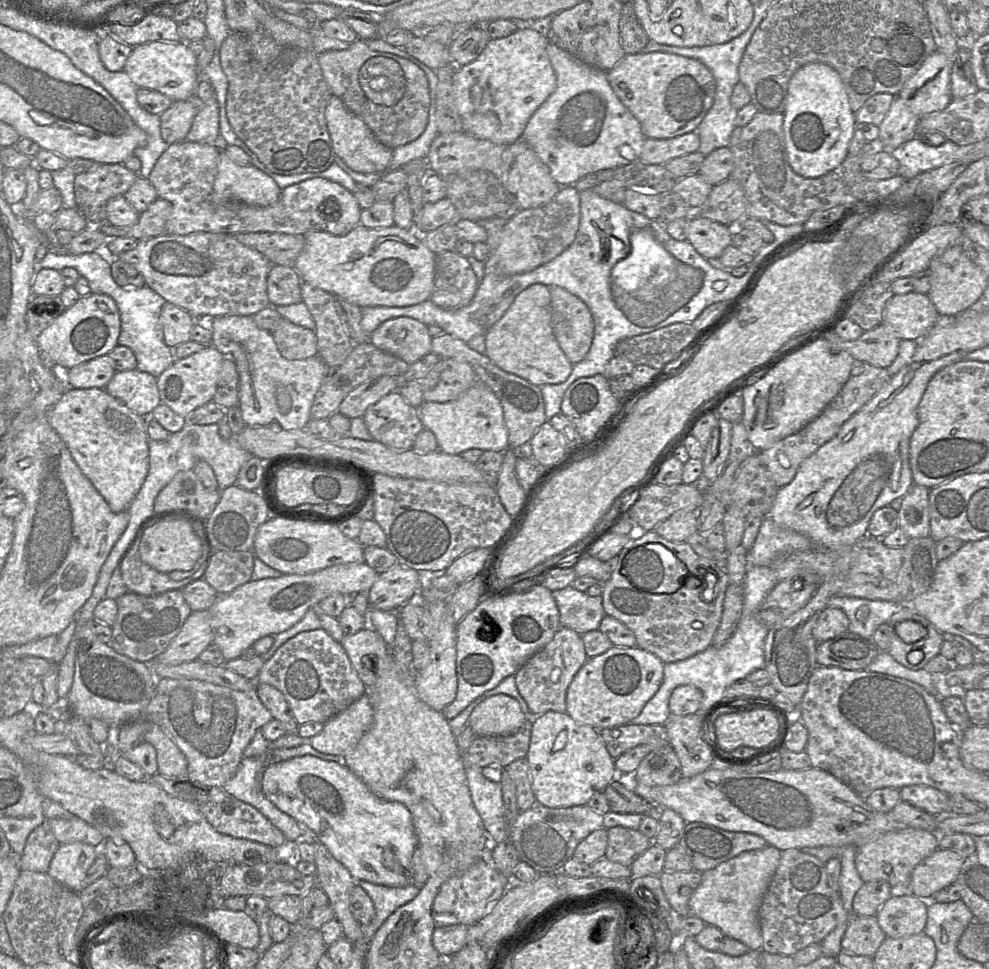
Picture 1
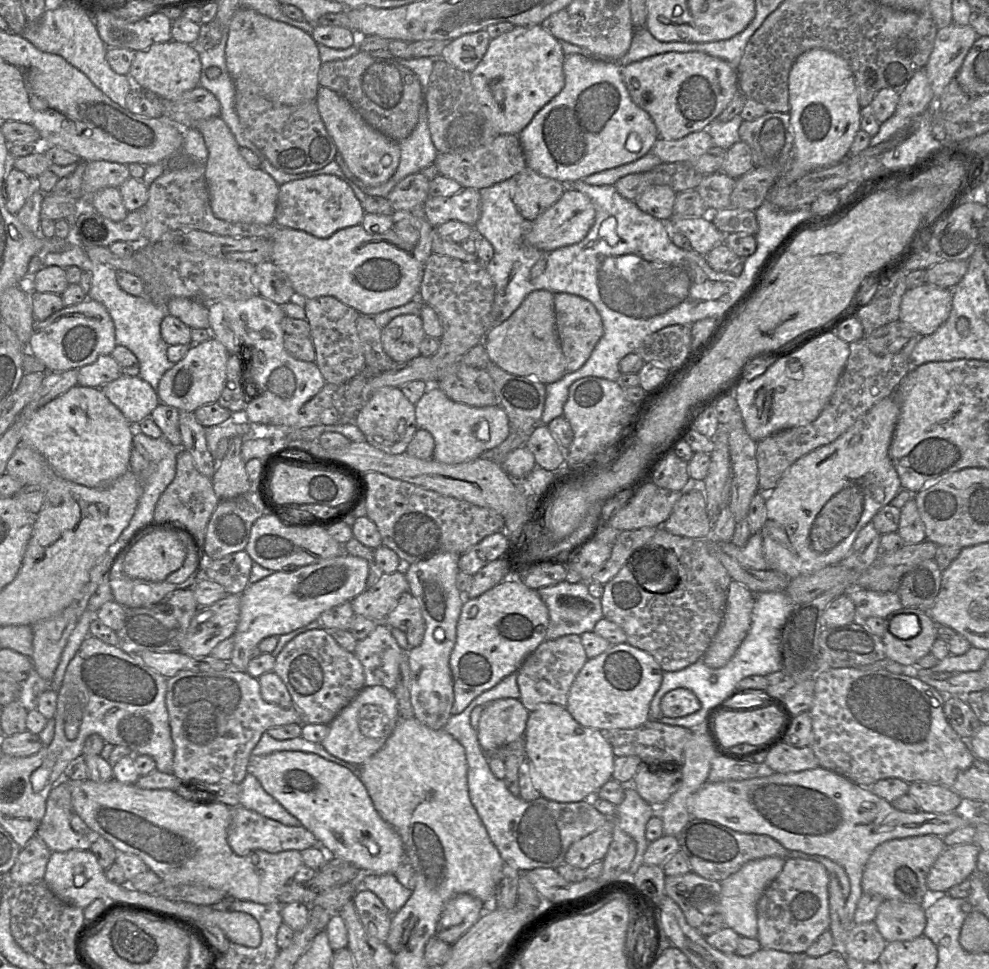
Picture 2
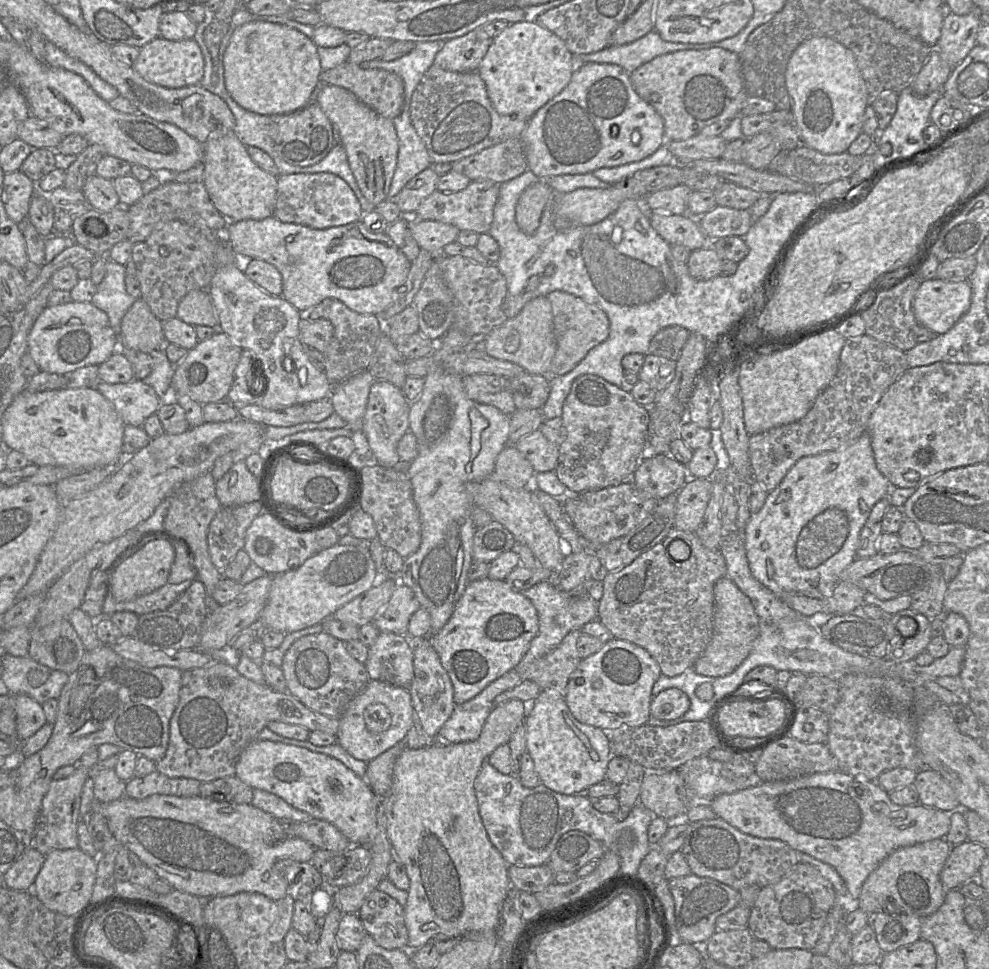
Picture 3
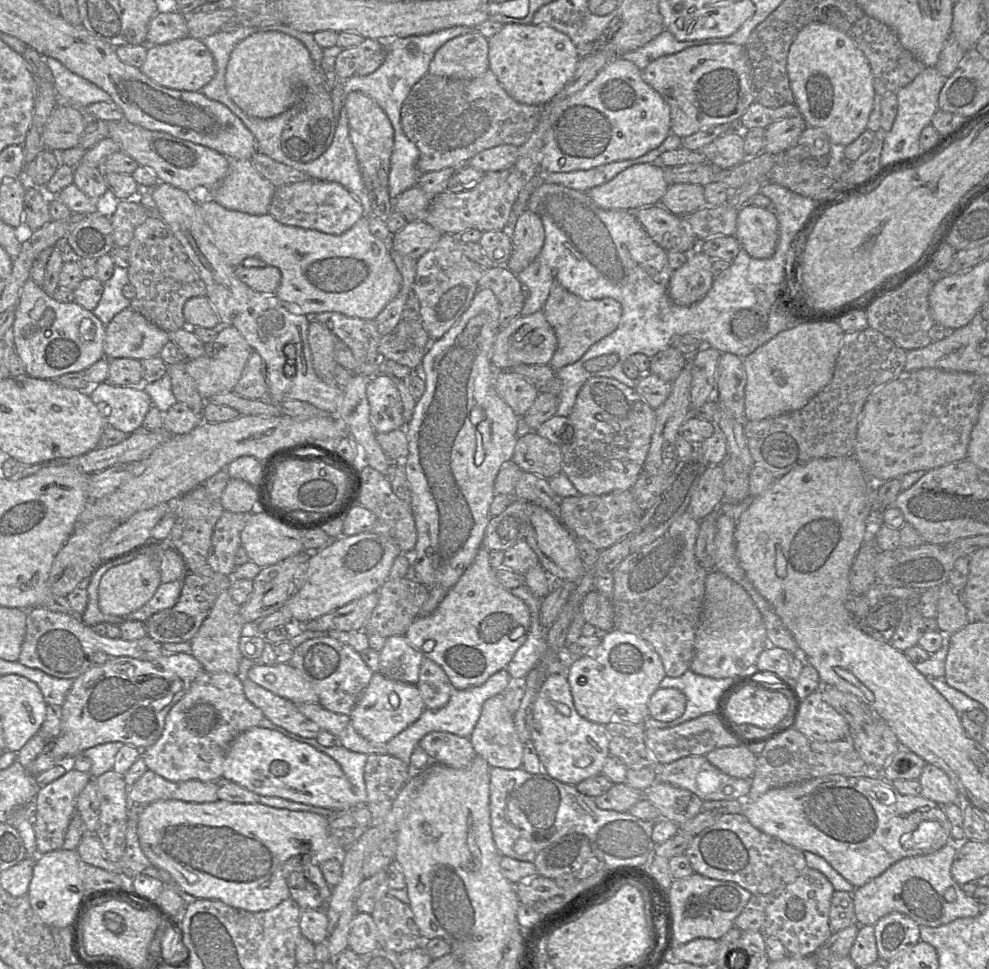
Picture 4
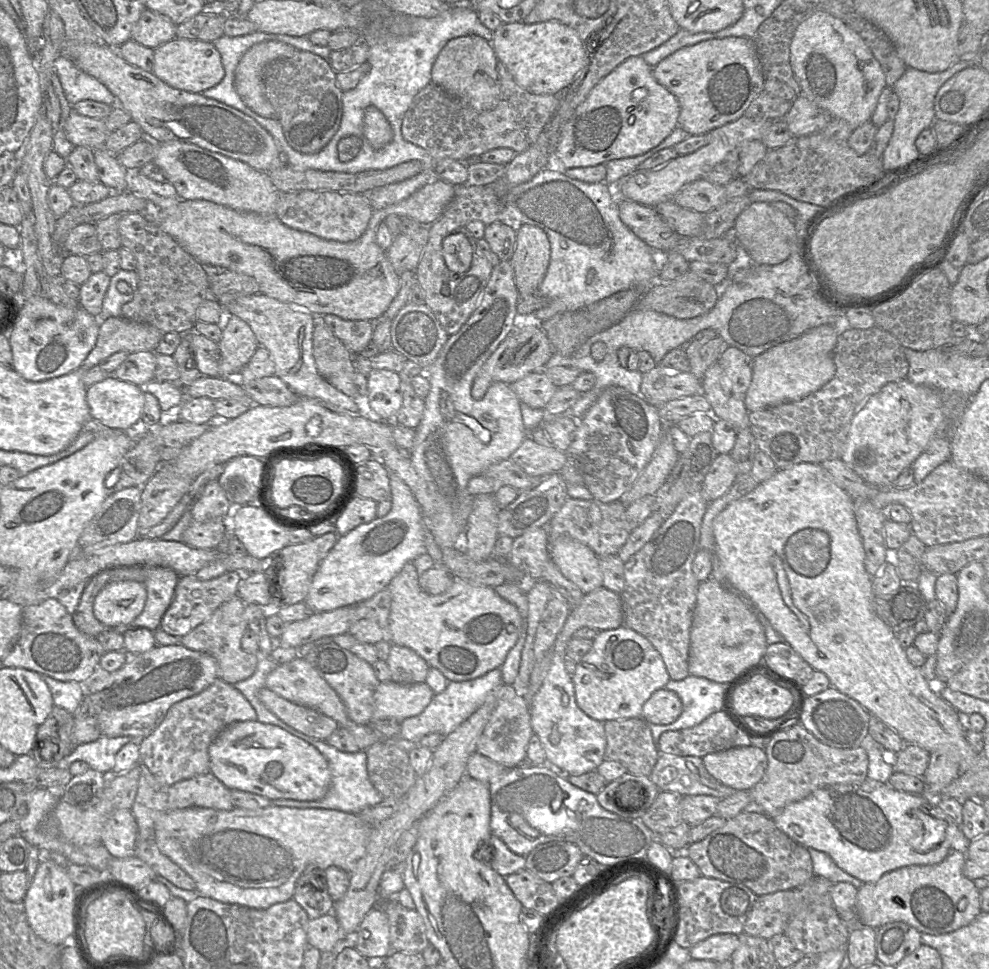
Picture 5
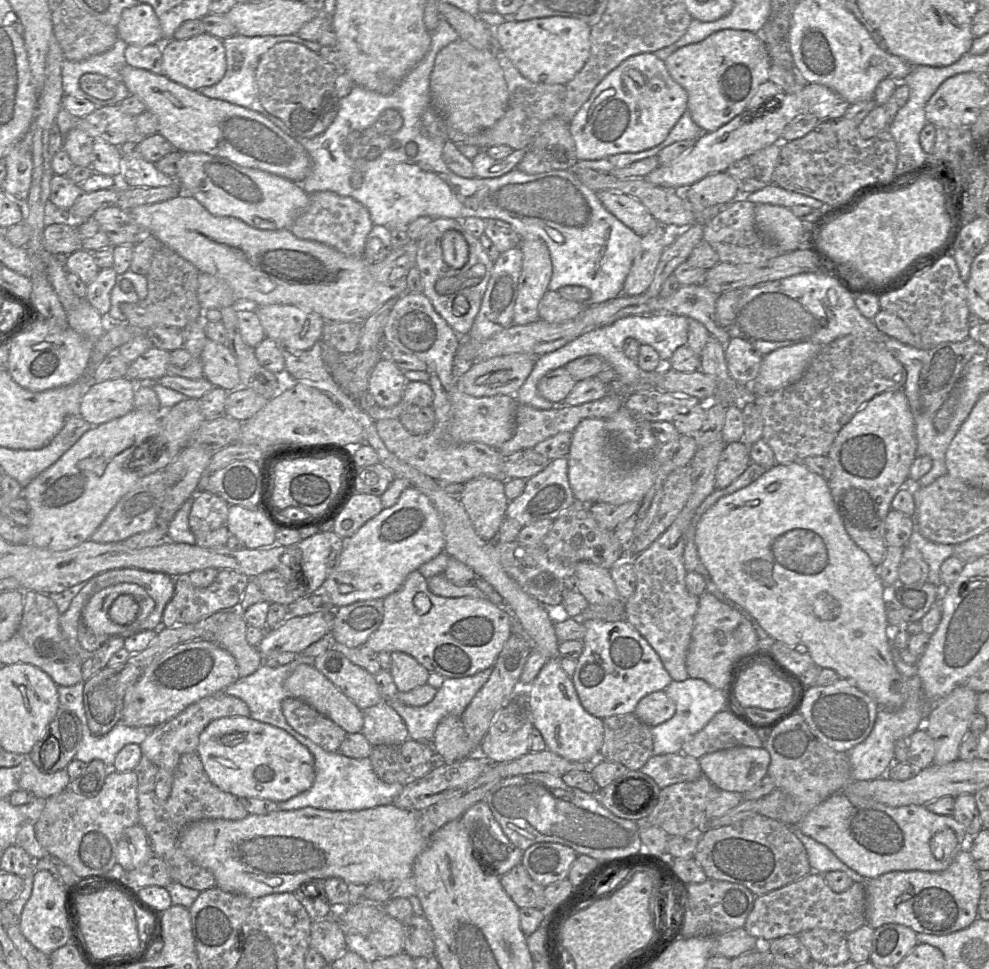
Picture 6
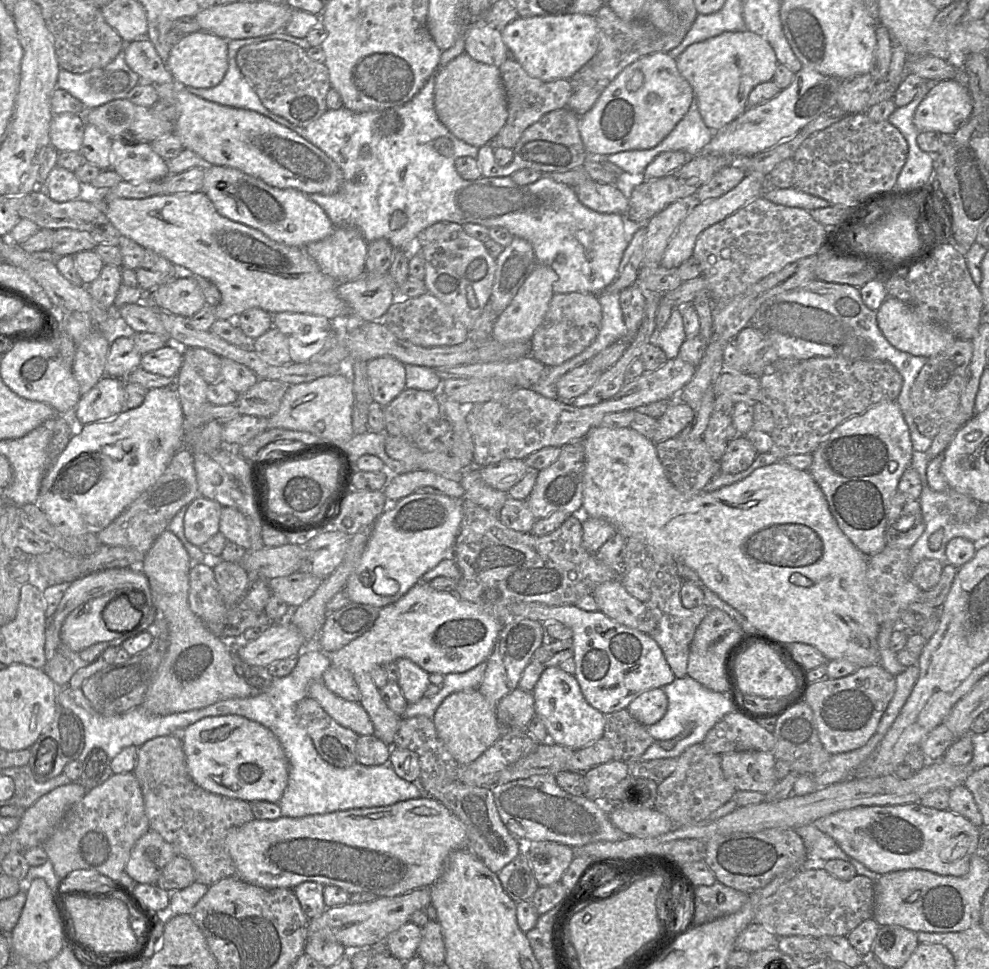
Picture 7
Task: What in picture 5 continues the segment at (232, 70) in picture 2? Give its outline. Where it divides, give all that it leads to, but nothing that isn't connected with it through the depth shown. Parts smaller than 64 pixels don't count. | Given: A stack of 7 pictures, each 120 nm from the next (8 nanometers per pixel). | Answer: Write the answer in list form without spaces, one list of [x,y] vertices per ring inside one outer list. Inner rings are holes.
[[[265,41],[252,46],[240,59],[235,71],[236,92],[251,110],[265,118],[274,118],[274,108],[265,95],[263,72],[267,65],[279,58],[292,57],[297,49],[277,41]]]

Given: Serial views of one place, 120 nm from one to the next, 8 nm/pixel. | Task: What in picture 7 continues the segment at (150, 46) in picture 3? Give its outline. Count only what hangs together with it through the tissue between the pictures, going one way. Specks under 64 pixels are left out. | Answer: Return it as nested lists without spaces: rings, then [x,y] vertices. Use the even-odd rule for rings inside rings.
[[[205,31],[187,34],[171,47],[166,68],[180,87],[213,88],[222,81],[228,69],[227,40]]]

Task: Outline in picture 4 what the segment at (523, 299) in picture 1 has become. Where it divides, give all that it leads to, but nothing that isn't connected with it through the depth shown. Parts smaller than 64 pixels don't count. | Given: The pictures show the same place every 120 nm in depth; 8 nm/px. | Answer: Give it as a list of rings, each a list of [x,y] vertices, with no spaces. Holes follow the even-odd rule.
[[[543,310],[528,316],[518,316],[498,332],[494,341],[490,362],[495,370],[505,371],[519,364],[549,364],[557,348],[555,332],[547,321]]]

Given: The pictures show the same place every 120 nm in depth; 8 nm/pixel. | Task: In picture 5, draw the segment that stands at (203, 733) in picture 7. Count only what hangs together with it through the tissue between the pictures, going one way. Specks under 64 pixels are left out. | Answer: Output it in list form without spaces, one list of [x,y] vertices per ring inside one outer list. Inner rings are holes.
[[[258,720],[236,722],[228,726],[211,743],[208,753],[210,772],[230,790],[254,793],[269,800],[314,801],[322,799],[330,786],[328,761],[317,748],[278,726]]]

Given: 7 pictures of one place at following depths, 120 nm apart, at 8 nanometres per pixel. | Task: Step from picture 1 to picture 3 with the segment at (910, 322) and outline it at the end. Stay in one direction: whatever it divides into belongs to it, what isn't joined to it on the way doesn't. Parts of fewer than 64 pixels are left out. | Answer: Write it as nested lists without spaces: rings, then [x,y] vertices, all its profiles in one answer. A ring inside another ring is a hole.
[[[922,280],[912,303],[918,324],[944,334],[968,311],[972,289],[967,280]]]

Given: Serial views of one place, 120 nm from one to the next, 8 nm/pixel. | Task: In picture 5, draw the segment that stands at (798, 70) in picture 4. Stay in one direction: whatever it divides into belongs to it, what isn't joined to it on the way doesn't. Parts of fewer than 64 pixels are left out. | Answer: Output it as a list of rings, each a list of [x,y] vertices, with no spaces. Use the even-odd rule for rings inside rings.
[[[816,12],[797,26],[790,43],[790,65],[801,94],[833,118],[843,119],[853,128],[871,120],[879,95],[886,87],[882,68],[863,39],[844,22],[826,12]]]

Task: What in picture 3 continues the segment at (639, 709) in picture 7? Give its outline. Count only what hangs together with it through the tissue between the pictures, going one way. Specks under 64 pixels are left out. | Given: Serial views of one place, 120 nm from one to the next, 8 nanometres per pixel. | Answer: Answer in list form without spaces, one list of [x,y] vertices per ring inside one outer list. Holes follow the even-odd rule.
[[[678,688],[661,691],[650,703],[650,714],[659,720],[675,720],[690,708],[688,696]]]

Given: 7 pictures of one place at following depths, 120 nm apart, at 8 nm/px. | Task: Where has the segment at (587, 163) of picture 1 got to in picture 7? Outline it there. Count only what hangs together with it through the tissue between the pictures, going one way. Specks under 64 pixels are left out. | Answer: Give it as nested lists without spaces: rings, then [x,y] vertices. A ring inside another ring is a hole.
[[[666,52],[641,57],[624,68],[601,91],[593,107],[580,116],[584,147],[590,156],[654,148],[685,116],[693,98],[693,89],[679,73],[676,59]]]

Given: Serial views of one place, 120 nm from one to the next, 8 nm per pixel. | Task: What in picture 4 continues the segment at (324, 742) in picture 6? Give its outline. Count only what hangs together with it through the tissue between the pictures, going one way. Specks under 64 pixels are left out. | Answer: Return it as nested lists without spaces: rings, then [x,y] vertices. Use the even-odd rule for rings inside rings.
[[[245,679],[243,685],[247,699],[275,725],[310,739],[316,739],[322,731],[315,722],[304,716],[297,705],[291,701],[264,689],[249,679]]]

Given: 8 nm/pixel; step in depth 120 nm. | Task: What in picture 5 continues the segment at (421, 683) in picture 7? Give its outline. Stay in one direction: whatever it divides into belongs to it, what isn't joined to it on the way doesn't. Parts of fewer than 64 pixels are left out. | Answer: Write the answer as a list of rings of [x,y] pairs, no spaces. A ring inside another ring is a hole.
[[[391,644],[386,663],[391,680],[399,684],[418,684],[426,681],[430,666],[412,649]]]

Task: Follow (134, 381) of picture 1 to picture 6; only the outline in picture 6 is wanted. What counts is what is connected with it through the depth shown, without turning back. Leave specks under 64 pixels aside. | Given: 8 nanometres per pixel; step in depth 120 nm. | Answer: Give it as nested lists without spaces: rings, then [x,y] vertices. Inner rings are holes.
[[[127,377],[90,382],[80,402],[80,416],[94,426],[134,410],[136,383]]]

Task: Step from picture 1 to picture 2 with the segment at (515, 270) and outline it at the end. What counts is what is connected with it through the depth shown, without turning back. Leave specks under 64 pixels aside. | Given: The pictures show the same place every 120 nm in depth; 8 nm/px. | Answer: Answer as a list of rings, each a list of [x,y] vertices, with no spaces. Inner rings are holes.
[[[566,186],[560,198],[530,223],[524,235],[524,243],[542,251],[552,251],[580,242],[595,222],[596,210],[584,193]]]

